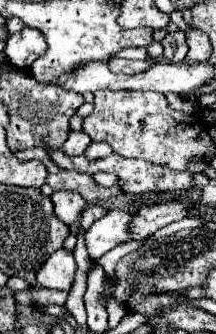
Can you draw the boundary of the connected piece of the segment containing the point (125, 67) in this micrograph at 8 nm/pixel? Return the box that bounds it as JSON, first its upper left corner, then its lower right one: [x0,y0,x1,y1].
[107,58,153,76]

